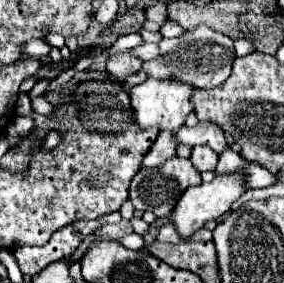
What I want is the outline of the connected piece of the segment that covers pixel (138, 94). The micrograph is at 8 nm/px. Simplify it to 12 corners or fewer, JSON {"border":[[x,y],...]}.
{"border":[[170,80],[134,86],[136,124],[176,132],[194,88]]}

